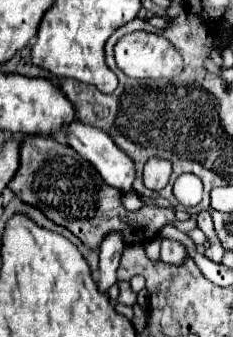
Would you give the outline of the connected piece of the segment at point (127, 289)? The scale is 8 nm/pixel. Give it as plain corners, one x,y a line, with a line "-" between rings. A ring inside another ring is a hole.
119,281
119,289
121,289
121,295
117,297
117,303
123,303
123,305
127,305
127,307
133,307
135,301
137,301
137,295
133,293
131,285
125,283
125,281

